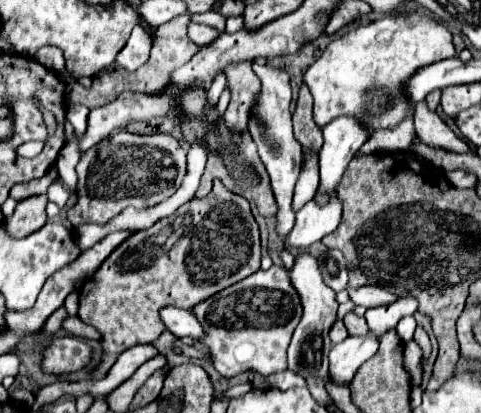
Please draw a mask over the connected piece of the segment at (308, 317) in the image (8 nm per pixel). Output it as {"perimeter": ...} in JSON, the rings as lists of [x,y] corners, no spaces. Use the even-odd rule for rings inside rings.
{"perimeter":[[[298,252],[294,266],[288,270],[290,274],[290,282],[294,284],[294,290],[298,292],[300,300],[302,300],[302,320],[292,336],[292,342],[288,346],[288,368],[298,372],[300,376],[308,378],[308,376],[320,376],[320,378],[328,378],[328,364],[326,364],[326,356],[332,348],[332,342],[328,338],[328,330],[336,320],[336,292],[324,284],[320,270],[318,270],[318,262],[314,256],[306,254],[306,252]]]}

